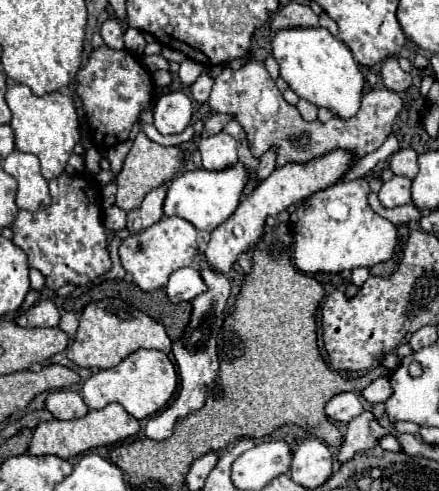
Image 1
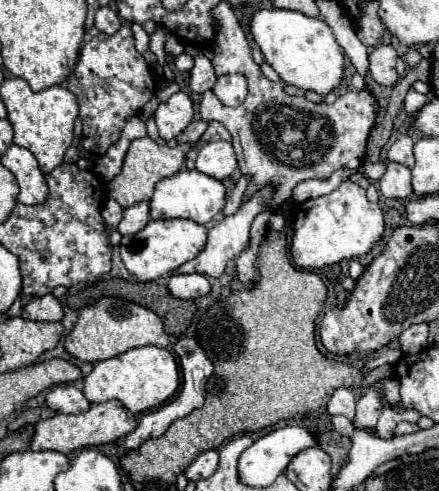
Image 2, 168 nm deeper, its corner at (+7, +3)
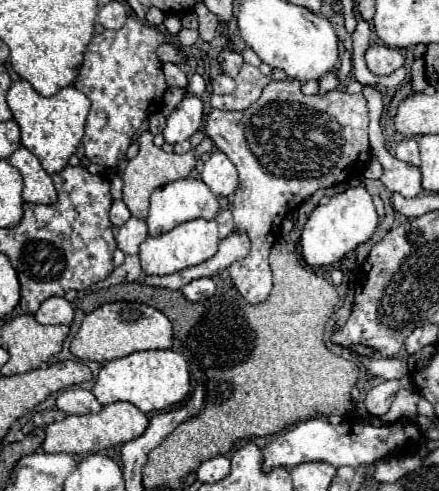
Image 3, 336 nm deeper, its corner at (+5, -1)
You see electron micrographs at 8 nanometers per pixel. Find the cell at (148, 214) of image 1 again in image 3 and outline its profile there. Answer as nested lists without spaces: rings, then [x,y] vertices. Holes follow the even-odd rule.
[[[129,218],[117,232],[117,244],[119,244],[119,250],[123,250],[123,254],[139,254],[139,246],[143,244],[143,240],[147,238],[147,224],[145,220],[139,220],[139,218]]]

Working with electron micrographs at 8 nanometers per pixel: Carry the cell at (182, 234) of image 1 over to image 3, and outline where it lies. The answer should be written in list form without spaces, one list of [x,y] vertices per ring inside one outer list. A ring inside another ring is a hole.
[[[203,218],[189,220],[157,238],[149,236],[141,244],[141,250],[139,250],[141,268],[145,274],[153,274],[153,276],[173,274],[173,272],[185,270],[189,266],[197,266],[197,264],[205,262],[207,258],[211,258],[217,252],[217,244],[219,244],[219,230],[217,230],[215,220],[203,220]]]

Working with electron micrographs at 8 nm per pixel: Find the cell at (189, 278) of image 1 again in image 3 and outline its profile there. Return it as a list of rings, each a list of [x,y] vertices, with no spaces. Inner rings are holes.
[[[199,278],[199,280],[193,280],[187,286],[183,286],[181,292],[187,300],[199,302],[199,300],[205,300],[215,294],[215,282],[211,278]]]

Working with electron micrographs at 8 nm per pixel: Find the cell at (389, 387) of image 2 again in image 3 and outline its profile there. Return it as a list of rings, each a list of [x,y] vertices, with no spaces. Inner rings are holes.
[[[399,390],[399,394],[395,396],[391,408],[387,414],[379,416],[381,422],[389,424],[389,422],[397,422],[397,420],[407,420],[413,422],[417,418],[417,402],[419,402],[421,394],[417,390]]]

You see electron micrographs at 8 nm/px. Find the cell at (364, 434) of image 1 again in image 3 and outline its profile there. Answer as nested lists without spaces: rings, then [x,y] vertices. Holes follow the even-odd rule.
[[[407,374],[407,376],[403,376],[403,378],[387,380],[387,382],[381,382],[381,384],[373,386],[373,388],[367,392],[367,396],[365,396],[365,406],[367,406],[369,414],[373,414],[373,416],[383,416],[383,414],[389,410],[395,394],[397,394],[399,390],[403,390],[403,388],[413,388],[411,382],[413,382],[413,380],[411,380],[411,376]]]

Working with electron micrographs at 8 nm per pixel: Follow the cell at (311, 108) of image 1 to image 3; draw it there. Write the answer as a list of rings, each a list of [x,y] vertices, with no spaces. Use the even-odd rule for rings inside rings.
[[[337,70],[327,72],[321,80],[319,80],[319,94],[327,94],[331,90],[335,90],[339,86],[339,78],[337,78]]]

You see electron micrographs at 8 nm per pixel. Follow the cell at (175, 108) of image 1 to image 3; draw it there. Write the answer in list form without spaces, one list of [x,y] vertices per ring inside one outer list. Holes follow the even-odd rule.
[[[185,96],[179,106],[167,118],[163,130],[167,144],[177,144],[189,140],[203,124],[203,102],[197,96]]]

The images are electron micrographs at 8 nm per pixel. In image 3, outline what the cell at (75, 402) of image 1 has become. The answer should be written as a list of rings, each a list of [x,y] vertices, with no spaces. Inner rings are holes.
[[[67,388],[57,398],[57,408],[65,414],[91,414],[99,412],[103,406],[93,396],[91,390],[85,388]]]

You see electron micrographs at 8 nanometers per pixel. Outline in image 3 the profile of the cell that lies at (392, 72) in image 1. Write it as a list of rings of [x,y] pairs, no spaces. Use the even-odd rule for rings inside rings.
[[[371,46],[371,48],[367,48],[365,60],[367,60],[369,70],[373,74],[379,74],[379,76],[387,76],[387,74],[395,72],[405,62],[405,58],[403,58],[403,54],[399,50],[387,48],[387,46]]]

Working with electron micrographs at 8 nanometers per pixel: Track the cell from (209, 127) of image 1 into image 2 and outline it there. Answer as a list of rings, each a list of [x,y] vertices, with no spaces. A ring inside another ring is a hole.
[[[197,118],[197,120],[193,120],[179,136],[177,136],[177,142],[189,142],[189,144],[195,144],[199,138],[201,138],[201,134],[207,130],[207,126],[209,126],[209,122],[205,122],[205,120],[201,120],[201,118]]]

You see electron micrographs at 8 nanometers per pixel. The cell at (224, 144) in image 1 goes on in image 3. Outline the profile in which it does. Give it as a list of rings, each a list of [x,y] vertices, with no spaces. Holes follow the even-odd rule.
[[[217,150],[205,162],[201,178],[215,196],[231,196],[237,188],[239,176],[233,162],[221,150]]]

